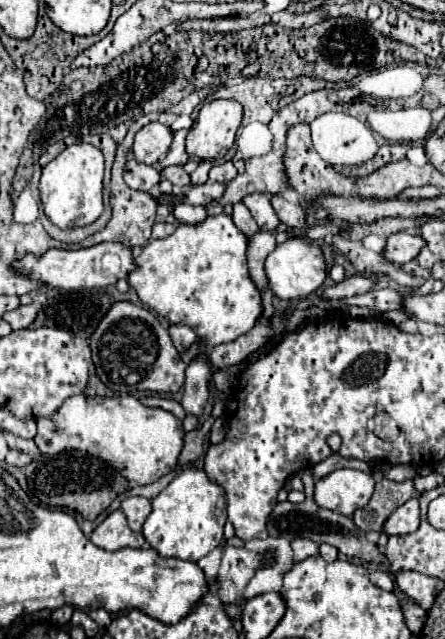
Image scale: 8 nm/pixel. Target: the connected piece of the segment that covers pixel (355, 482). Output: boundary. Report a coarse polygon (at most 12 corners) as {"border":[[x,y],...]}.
{"border":[[340,468],[316,480],[314,502],[352,516],[374,492],[368,472]]}

